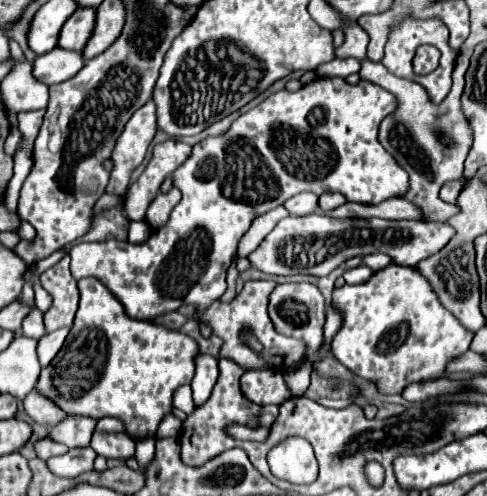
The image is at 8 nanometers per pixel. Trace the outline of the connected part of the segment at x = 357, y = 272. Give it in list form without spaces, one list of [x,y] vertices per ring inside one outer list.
[[[360,264],[358,268],[346,270],[346,272],[344,272],[344,280],[346,280],[346,284],[362,284],[362,282],[366,282],[372,274],[374,274],[372,268]]]

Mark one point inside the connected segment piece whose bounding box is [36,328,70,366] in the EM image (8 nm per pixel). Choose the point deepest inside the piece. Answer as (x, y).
(48, 346)

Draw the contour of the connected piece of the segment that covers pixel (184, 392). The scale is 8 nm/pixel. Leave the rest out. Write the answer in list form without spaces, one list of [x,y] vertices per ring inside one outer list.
[[[182,386],[178,392],[176,392],[176,396],[174,396],[174,406],[178,408],[178,410],[182,410],[184,414],[192,414],[194,412],[194,398],[192,398],[192,390],[190,390],[190,386]]]

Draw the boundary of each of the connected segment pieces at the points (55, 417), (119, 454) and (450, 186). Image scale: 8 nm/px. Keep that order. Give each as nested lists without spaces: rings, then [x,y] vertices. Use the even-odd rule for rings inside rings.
[[[32,390],[26,398],[24,398],[24,410],[26,414],[36,422],[36,424],[42,424],[46,426],[48,430],[54,428],[56,424],[60,424],[66,416],[64,412],[56,406],[56,404],[50,404],[44,396],[40,396],[36,390]]]
[[[94,432],[90,446],[98,452],[98,456],[114,458],[114,460],[122,460],[122,462],[134,458],[134,454],[136,454],[136,442],[124,432],[118,432],[118,434]]]
[[[448,182],[448,184],[444,184],[442,188],[440,188],[440,198],[444,200],[444,202],[456,202],[456,198],[458,198],[458,192],[460,192],[460,188],[462,188],[462,182],[458,184],[458,182]]]

